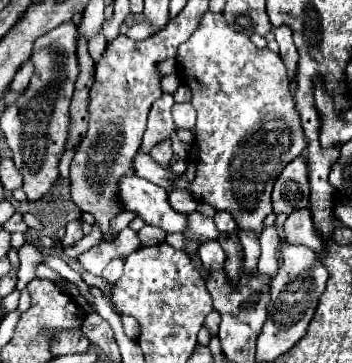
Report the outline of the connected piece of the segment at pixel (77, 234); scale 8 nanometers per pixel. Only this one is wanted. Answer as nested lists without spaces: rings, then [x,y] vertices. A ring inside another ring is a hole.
[[[71,221],[65,229],[67,229],[67,235],[61,239],[61,247],[73,247],[77,241],[83,239],[83,231],[77,221]]]

